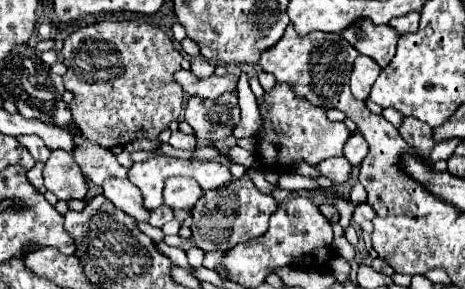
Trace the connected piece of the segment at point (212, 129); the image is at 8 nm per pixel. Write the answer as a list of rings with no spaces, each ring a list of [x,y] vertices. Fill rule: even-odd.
[[[221,94],[217,100],[203,100],[203,98],[189,98],[185,108],[185,122],[195,130],[199,142],[217,142],[225,140],[233,134],[233,128],[241,120],[241,110],[237,104],[237,94]]]

